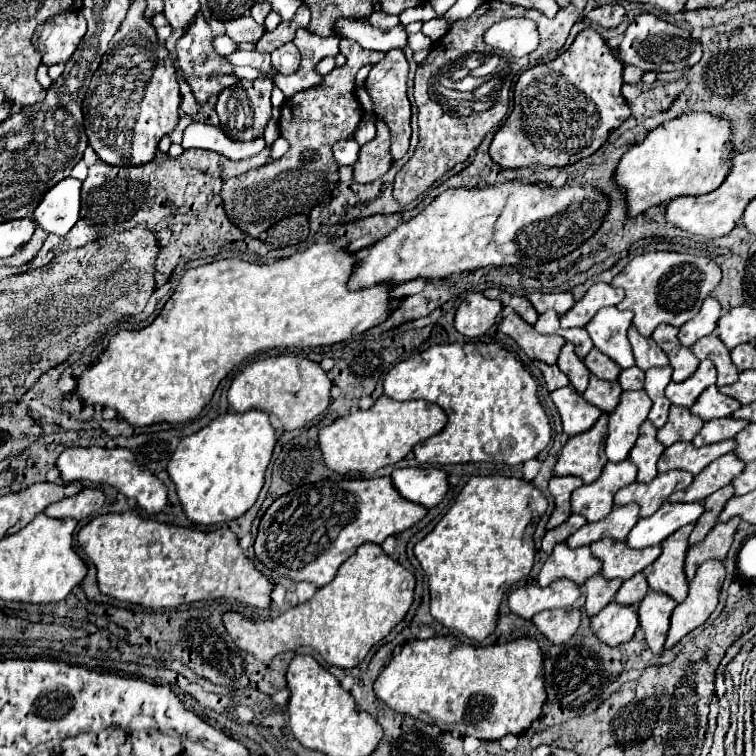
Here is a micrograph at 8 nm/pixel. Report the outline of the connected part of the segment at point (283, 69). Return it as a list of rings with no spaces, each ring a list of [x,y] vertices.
[[[292,42],[276,48],[272,52],[272,66],[280,74],[292,74],[292,72],[296,72],[296,68],[300,66],[300,52],[298,52],[298,48]]]

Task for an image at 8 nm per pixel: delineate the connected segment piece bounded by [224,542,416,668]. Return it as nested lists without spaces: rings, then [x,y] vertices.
[[[362,544],[338,570],[336,578],[318,588],[316,596],[304,604],[272,620],[248,622],[240,612],[226,612],[224,626],[232,640],[260,662],[270,662],[276,654],[308,646],[322,654],[322,658],[340,668],[354,668],[360,664],[370,648],[380,642],[410,610],[414,602],[416,578],[392,560],[380,544]]]

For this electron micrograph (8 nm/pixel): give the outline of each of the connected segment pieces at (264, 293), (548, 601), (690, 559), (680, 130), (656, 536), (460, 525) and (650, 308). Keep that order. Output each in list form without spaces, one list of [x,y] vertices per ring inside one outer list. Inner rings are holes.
[[[320,236],[308,250],[298,252],[298,254],[288,256],[288,258],[282,258],[282,260],[276,260],[272,264],[250,264],[250,262],[244,262],[244,260],[238,260],[238,258],[228,258],[228,260],[218,260],[218,262],[194,268],[194,270],[186,270],[184,276],[182,276],[182,282],[176,286],[174,294],[170,296],[170,300],[166,302],[166,306],[162,308],[158,318],[142,330],[120,330],[110,340],[110,344],[108,344],[106,352],[100,356],[100,360],[96,364],[92,364],[82,376],[78,376],[78,390],[76,392],[80,394],[84,404],[88,404],[88,406],[104,406],[104,408],[112,406],[112,408],[116,408],[118,416],[122,416],[124,420],[128,420],[134,426],[148,426],[148,424],[156,424],[156,422],[186,422],[190,418],[196,418],[204,410],[204,406],[212,400],[214,390],[218,388],[222,378],[226,378],[226,374],[234,366],[238,366],[242,360],[246,360],[254,352],[270,350],[270,348],[290,348],[290,346],[296,346],[296,348],[330,346],[330,344],[342,342],[350,336],[362,334],[362,332],[378,326],[378,322],[384,322],[384,318],[388,318],[388,314],[392,312],[390,310],[390,300],[392,300],[390,290],[392,288],[388,284],[382,284],[382,286],[372,286],[372,288],[364,288],[364,290],[348,290],[346,282],[352,276],[354,268],[356,268],[354,252],[350,252],[348,248],[336,246],[334,238]]]
[[[560,578],[546,588],[540,588],[536,584],[516,588],[510,594],[508,604],[514,614],[518,614],[524,620],[530,620],[534,614],[542,610],[572,606],[580,594],[582,592],[580,586],[576,586],[576,582],[568,582],[568,578]]]
[[[730,518],[728,522],[718,522],[710,534],[696,546],[692,546],[688,550],[688,556],[686,556],[686,576],[688,576],[688,582],[694,578],[698,566],[710,558],[718,558],[718,560],[724,560],[730,546],[732,546],[732,538],[734,538],[734,532],[738,528],[742,520],[740,518]]]
[[[684,112],[654,128],[642,144],[632,146],[622,156],[616,170],[616,184],[628,194],[628,214],[644,214],[648,208],[676,196],[698,196],[716,190],[732,166],[730,136],[730,120],[710,112]]]
[[[664,502],[664,506],[656,510],[656,514],[638,520],[638,524],[628,534],[626,544],[638,550],[660,544],[678,528],[696,522],[702,516],[702,512],[702,502]]]
[[[472,476],[468,480],[446,516],[424,540],[414,546],[414,554],[430,578],[430,612],[442,626],[456,628],[474,640],[484,640],[494,632],[502,596],[510,590],[512,584],[528,576],[534,564],[536,522],[532,520],[540,520],[546,510],[546,496],[534,484],[522,478]]]
[[[644,252],[632,258],[624,270],[612,280],[612,286],[624,288],[626,296],[616,306],[618,310],[634,312],[634,326],[642,336],[650,336],[658,324],[682,326],[692,320],[702,302],[720,284],[720,266],[698,254],[678,252]]]

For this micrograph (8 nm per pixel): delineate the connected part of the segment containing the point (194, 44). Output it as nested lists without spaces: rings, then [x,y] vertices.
[[[198,12],[196,22],[184,32],[184,36],[178,40],[178,46],[176,46],[178,66],[184,72],[184,78],[190,84],[190,88],[194,92],[194,98],[200,104],[206,104],[210,96],[218,96],[222,90],[226,90],[228,86],[232,86],[232,84],[238,82],[238,78],[234,76],[234,66],[228,64],[224,60],[224,56],[220,56],[220,54],[214,52],[212,40],[214,40],[214,32],[210,30],[210,26],[204,20],[204,16]]]

